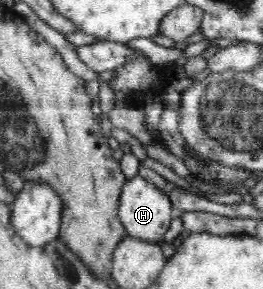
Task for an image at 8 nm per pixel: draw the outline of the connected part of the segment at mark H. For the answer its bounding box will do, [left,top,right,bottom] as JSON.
[118,175,175,243]

